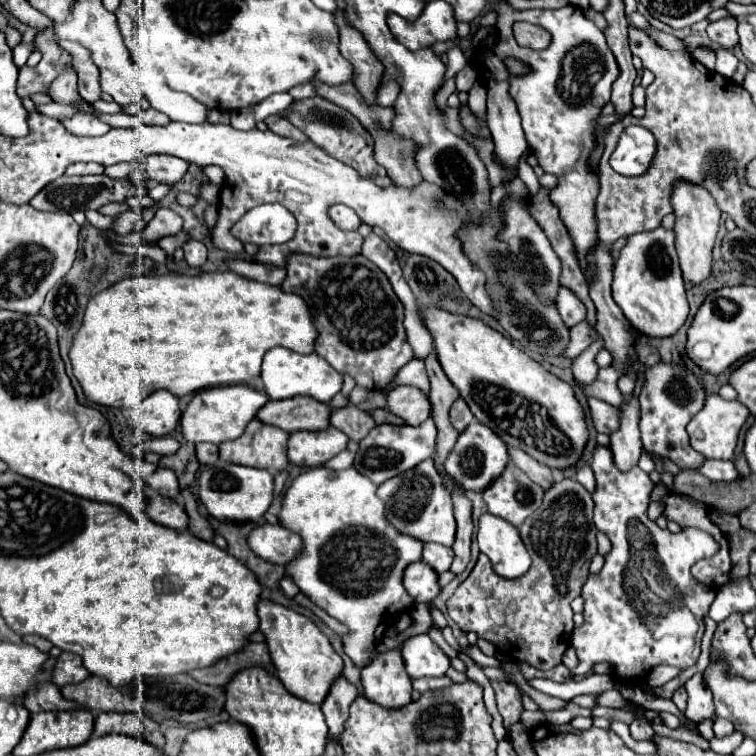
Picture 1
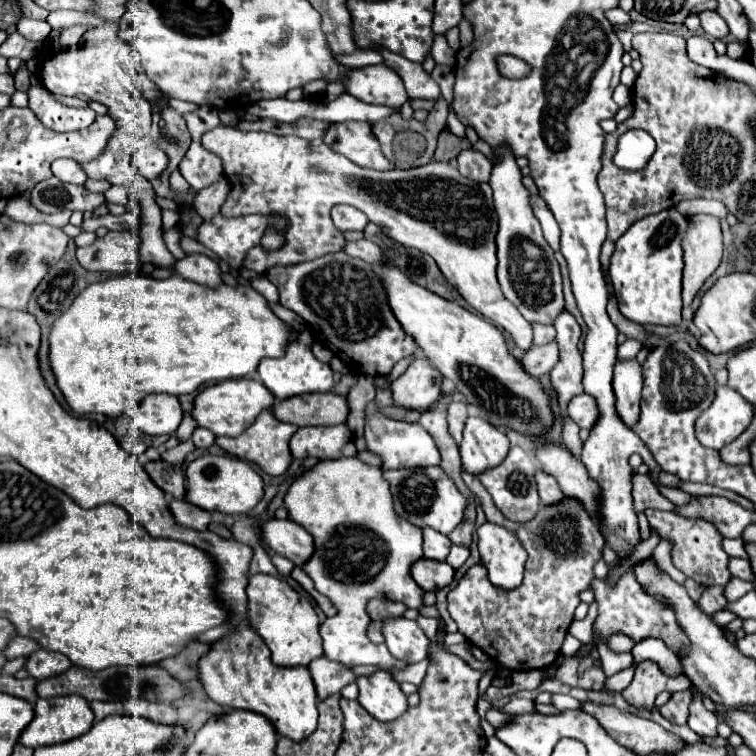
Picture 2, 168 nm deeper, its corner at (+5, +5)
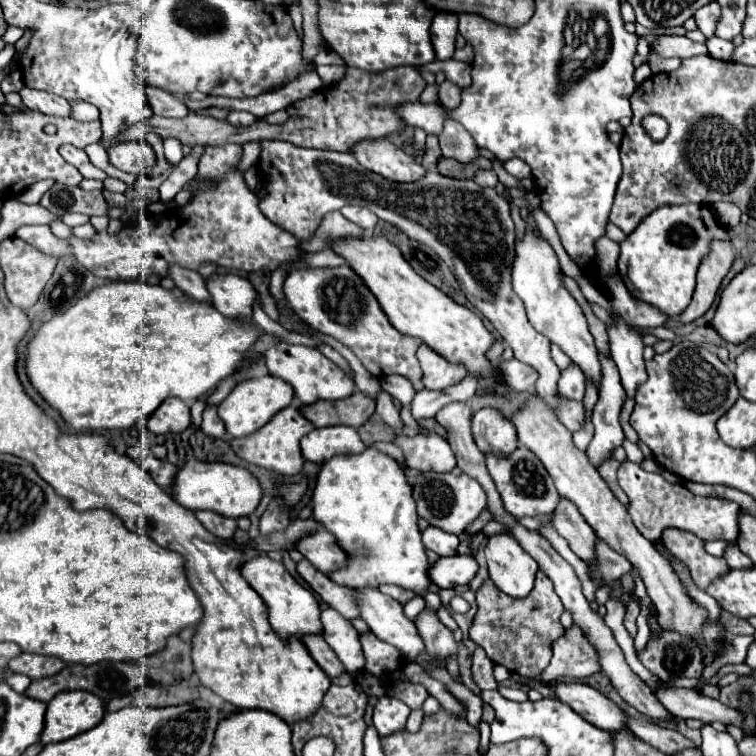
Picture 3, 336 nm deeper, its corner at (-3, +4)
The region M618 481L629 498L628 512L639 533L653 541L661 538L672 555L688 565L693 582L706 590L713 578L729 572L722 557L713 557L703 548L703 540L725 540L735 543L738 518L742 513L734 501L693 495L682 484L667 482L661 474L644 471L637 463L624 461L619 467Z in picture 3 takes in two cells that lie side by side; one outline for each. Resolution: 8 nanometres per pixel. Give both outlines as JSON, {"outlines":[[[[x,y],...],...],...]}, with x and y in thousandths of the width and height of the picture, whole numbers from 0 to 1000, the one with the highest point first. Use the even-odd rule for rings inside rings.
{"outlines":[[[[832,608],[820,615],[817,634],[833,663],[831,677],[835,688],[858,716],[873,712],[878,700],[894,698],[918,705],[929,714],[974,717],[981,675],[971,663],[917,655],[903,640],[882,638],[874,627],[852,623],[845,614]]],[[[882,698],[873,709],[889,734],[899,737],[910,747],[917,770],[934,780],[943,765],[964,757],[955,737],[943,737],[930,725],[930,714],[918,705],[902,700]]]]}

